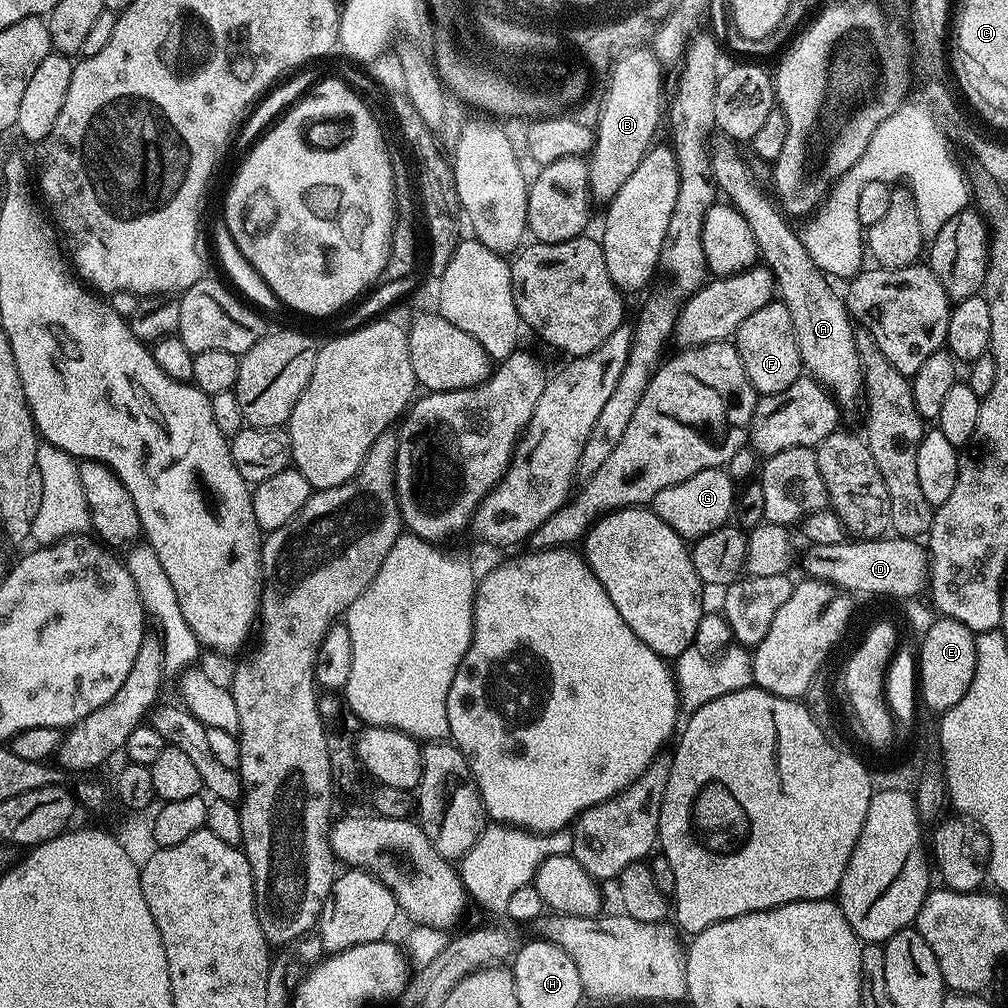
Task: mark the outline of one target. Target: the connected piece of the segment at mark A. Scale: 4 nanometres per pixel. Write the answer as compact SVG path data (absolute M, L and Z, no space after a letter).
M718 134L710 142L712 169L717 189L732 207L739 210L754 233L759 259L776 280L779 299L790 310L798 338L800 362L807 375L821 381L841 405L857 403L864 379L860 359L854 346L856 328L848 315L845 301L832 293L829 281L810 258L801 235L794 233L789 219L775 199L760 186L755 172L741 158L739 145L731 138Z

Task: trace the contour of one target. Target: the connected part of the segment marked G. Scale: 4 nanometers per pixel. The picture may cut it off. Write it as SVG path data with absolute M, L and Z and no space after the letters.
M711 468L694 474L694 478L686 478L686 482L678 482L674 486L666 486L666 490L658 490L658 494L650 502L653 512L670 526L685 541L695 542L714 530L725 527L733 519L734 505L738 495L737 485L724 468Z

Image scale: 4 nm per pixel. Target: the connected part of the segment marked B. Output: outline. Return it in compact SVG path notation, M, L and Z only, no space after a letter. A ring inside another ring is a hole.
M635 49L618 62L616 76L611 73L606 76L608 89L600 104L600 117L594 123L594 147L589 165L590 191L597 201L610 201L622 190L626 178L634 174L638 162L642 162L657 139L656 131L662 128L666 108L664 72L660 68L661 59L653 59L648 53Z

